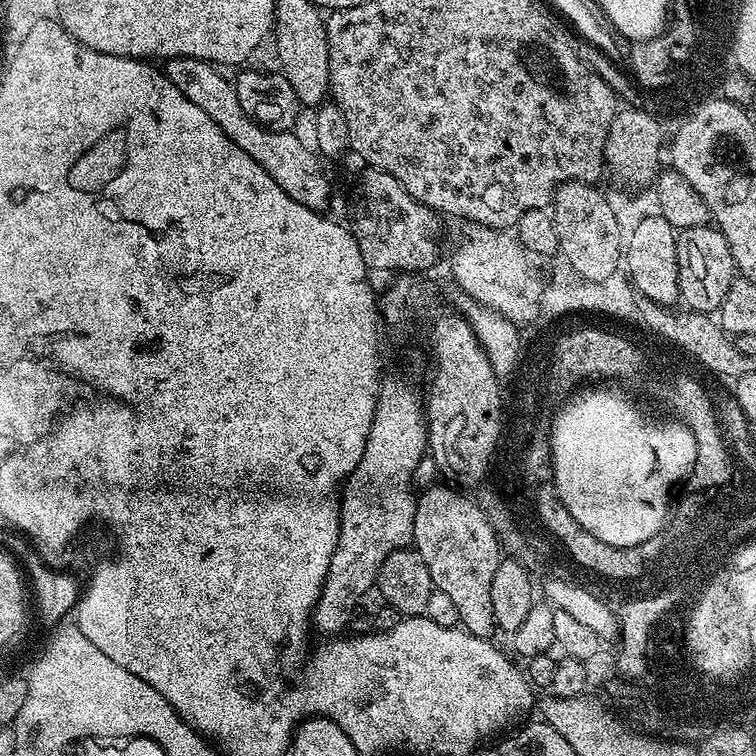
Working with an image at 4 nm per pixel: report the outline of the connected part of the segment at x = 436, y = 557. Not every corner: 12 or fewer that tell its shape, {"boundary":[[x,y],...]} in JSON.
{"boundary":[[447,487],[419,493],[412,544],[463,631],[497,631],[502,559],[484,508]]}

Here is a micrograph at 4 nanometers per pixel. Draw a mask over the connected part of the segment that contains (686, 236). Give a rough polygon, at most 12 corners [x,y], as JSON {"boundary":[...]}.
{"boundary":[[711,223],[676,238],[680,300],[712,314],[738,278]]}

